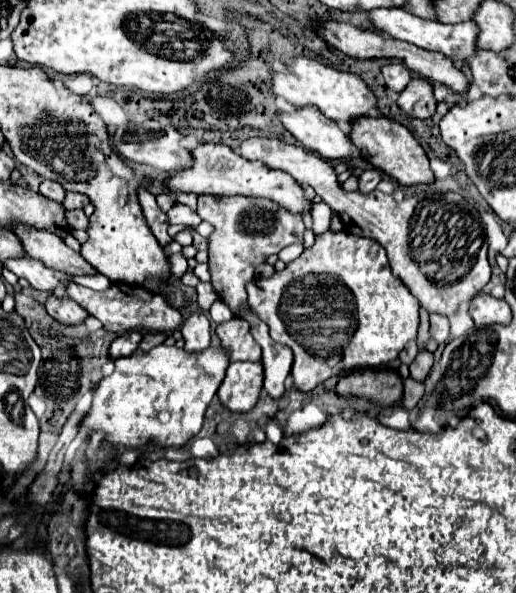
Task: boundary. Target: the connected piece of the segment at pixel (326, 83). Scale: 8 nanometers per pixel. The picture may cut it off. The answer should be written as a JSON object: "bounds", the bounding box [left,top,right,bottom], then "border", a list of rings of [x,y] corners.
{"bounds":[273,57,377,125],"border":[[[297,57],[289,65],[289,73],[273,73],[273,93],[281,95],[285,101],[289,101],[295,107],[307,107],[315,105],[325,117],[351,125],[359,117],[367,117],[377,109],[377,97],[375,93],[363,83],[361,77],[339,71],[329,65],[323,65],[317,59]]]}

